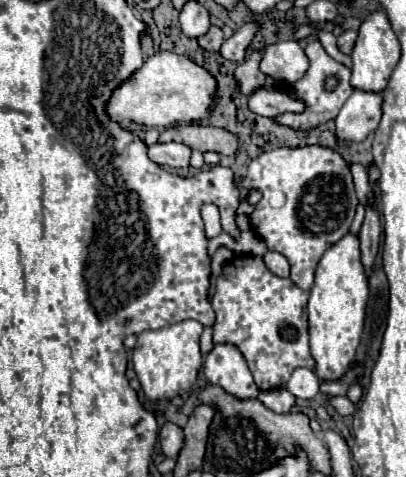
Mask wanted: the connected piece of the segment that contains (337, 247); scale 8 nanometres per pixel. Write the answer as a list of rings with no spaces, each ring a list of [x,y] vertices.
[[[346,234],[320,260],[316,268],[316,282],[308,298],[308,326],[310,350],[316,362],[316,376],[322,382],[332,382],[344,376],[354,360],[364,328],[364,308],[368,300],[368,278],[360,268],[358,238]]]

